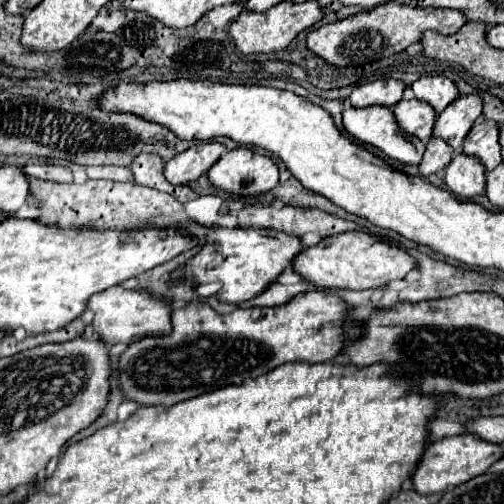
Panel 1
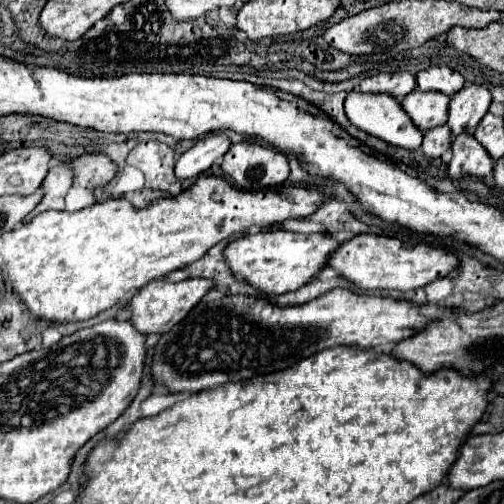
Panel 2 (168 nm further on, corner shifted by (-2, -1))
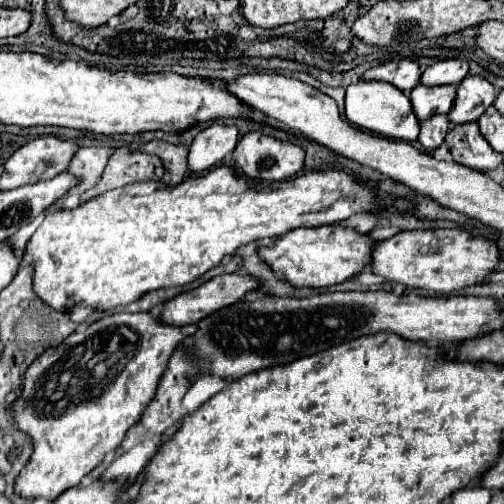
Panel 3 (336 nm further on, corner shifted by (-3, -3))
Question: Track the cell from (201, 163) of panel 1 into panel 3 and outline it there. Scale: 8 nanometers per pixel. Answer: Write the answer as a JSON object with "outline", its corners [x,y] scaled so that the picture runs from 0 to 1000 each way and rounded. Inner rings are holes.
{"outline":[[[427,242],[415,254],[399,258],[379,282],[375,337],[407,341],[419,329],[435,325],[454,302],[462,302],[470,278],[474,278],[470,250],[446,250]]]}

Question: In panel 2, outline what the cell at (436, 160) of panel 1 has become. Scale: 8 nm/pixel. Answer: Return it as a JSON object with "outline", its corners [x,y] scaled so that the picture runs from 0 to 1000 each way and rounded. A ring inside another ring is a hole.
{"outline":[[[869,250],[853,262],[841,266],[841,282],[837,282],[837,306],[849,321],[869,317],[881,302],[889,302],[897,290],[897,266],[889,250]]]}

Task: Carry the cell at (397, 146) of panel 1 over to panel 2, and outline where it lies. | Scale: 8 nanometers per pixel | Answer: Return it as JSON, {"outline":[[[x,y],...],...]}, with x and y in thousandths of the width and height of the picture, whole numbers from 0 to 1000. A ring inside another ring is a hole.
{"outline":[[[698,179],[687,190],[683,218],[687,218],[690,238],[706,254],[714,254],[718,262],[726,262],[734,270],[746,270],[746,274],[762,278],[774,290],[825,302],[833,294],[833,286],[837,286],[837,262],[829,262],[829,254],[817,246],[817,238],[810,234],[810,226],[798,218],[798,210],[790,206],[790,198],[774,194],[770,187],[738,187],[738,190],[730,190],[730,187]]]}

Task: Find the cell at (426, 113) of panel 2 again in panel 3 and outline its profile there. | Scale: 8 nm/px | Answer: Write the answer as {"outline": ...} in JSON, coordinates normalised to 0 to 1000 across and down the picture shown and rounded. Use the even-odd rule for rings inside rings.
{"outline":[[[827,167],[812,190],[815,190],[823,230],[839,238],[859,226],[887,226],[899,214],[903,187],[907,187],[907,171],[899,167],[859,171],[859,175]]]}

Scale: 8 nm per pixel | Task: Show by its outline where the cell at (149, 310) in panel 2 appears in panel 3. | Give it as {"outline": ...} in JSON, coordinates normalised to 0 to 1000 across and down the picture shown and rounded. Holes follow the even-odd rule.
{"outline":[[[442,544],[442,548],[431,548],[415,560],[407,560],[403,567],[387,571],[387,575],[375,575],[375,579],[363,579],[355,587],[347,587],[343,595],[327,599],[323,607],[323,619],[319,619],[319,635],[327,643],[339,643],[339,647],[371,647],[371,643],[391,643],[395,635],[411,631],[419,619],[431,619],[438,611],[450,611],[474,595],[482,595],[498,575],[514,571],[514,556],[506,548],[494,548],[494,544]]]}

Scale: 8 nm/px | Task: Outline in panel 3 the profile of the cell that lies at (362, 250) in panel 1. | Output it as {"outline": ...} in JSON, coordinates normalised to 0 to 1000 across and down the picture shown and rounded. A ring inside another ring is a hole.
{"outline":[[[911,452],[879,456],[815,456],[772,476],[748,480],[740,496],[740,540],[772,560],[796,560],[808,571],[891,583],[927,567],[942,567],[970,552],[994,524],[994,496],[982,476],[935,468]]]}

